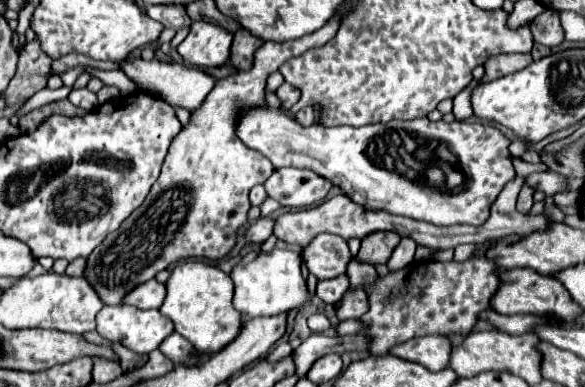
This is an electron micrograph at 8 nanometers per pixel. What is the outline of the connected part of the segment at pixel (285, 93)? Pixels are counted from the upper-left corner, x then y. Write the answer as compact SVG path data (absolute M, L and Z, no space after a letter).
M281 84L277 90L275 90L275 96L279 98L279 102L281 102L281 108L285 110L285 112L289 112L289 108L299 100L299 90L297 88L293 88L291 84Z

